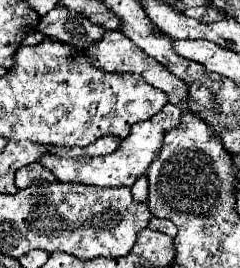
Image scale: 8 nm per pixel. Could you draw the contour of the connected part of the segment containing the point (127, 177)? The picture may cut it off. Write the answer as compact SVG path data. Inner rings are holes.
M166 105L158 115L154 115L148 121L134 123L132 133L122 139L120 147L104 157L78 157L78 159L64 159L58 155L42 155L40 165L50 169L58 181L78 181L86 185L98 185L98 187L132 187L138 175L144 175L152 159L158 157L158 151L162 147L164 133L174 129L180 119L180 109L174 105Z

